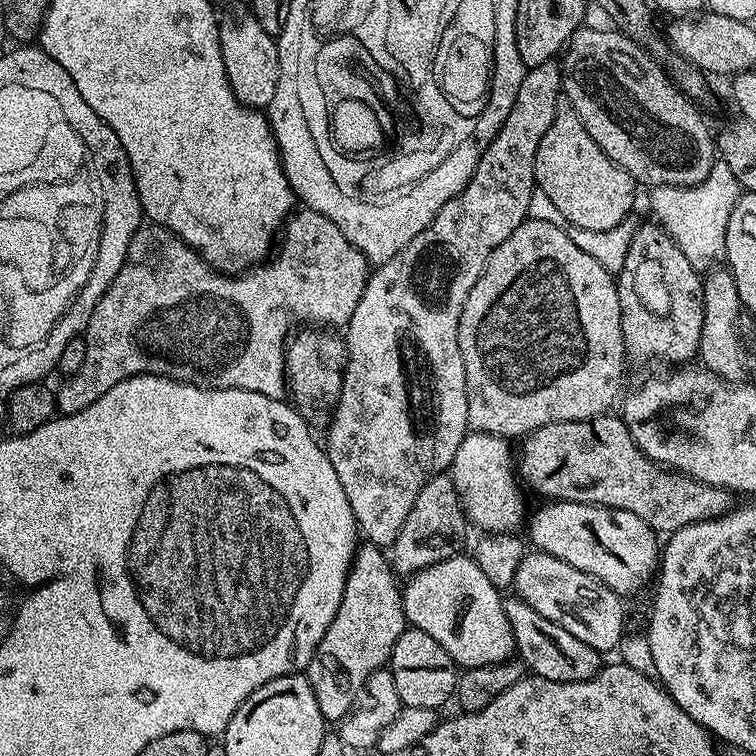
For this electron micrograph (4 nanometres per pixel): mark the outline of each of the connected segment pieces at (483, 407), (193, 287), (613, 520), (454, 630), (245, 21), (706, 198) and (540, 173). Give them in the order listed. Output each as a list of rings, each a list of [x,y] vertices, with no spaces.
[[[527,219],[523,224],[502,242],[488,256],[484,272],[474,282],[466,302],[462,306],[462,314],[458,322],[458,346],[462,350],[462,366],[466,370],[466,394],[468,395],[468,426],[477,432],[492,432],[495,436],[511,437],[511,432],[519,438],[527,437],[536,429],[554,422],[570,422],[571,420],[589,420],[595,416],[603,416],[608,408],[621,395],[620,379],[624,376],[624,335],[620,325],[620,307],[618,306],[618,290],[613,273],[610,273],[586,254],[574,241],[570,234],[550,222]]]
[[[301,207],[285,223],[282,235],[278,240],[278,247],[271,253],[270,259],[239,274],[225,274],[216,271],[185,240],[175,236],[170,229],[163,228],[161,224],[145,223],[134,234],[134,238],[130,242],[122,270],[114,278],[114,282],[108,287],[106,294],[102,294],[102,302],[98,302],[98,306],[94,308],[94,314],[82,337],[86,346],[86,362],[82,364],[82,370],[78,370],[78,374],[67,377],[63,381],[64,385],[58,388],[56,407],[65,416],[80,412],[98,398],[102,398],[102,394],[106,394],[106,390],[118,386],[118,382],[135,376],[168,376],[172,380],[180,380],[184,384],[196,384],[200,388],[237,388],[238,390],[250,390],[254,394],[262,394],[271,400],[284,400],[286,396],[284,357],[286,355],[286,341],[289,339],[290,333],[297,326],[304,326],[309,322],[316,326],[347,325],[362,298],[369,275],[370,265],[367,258],[348,241],[346,234],[342,234],[342,230],[338,230],[338,226],[334,226],[334,222],[330,222],[330,218],[306,207]]]
[[[557,500],[555,502],[545,503],[545,508],[537,510],[536,514],[531,515],[530,521],[527,523],[526,529],[528,528],[528,536],[532,539],[531,547],[533,549],[550,554],[554,558],[559,560],[565,560],[570,566],[574,566],[578,570],[582,570],[586,574],[590,574],[598,582],[602,582],[621,598],[627,598],[635,594],[636,590],[640,589],[642,584],[646,583],[648,579],[653,579],[654,573],[657,571],[658,565],[662,559],[662,544],[658,539],[658,534],[655,532],[649,524],[642,522],[642,518],[638,518],[638,514],[630,514],[630,510],[618,510],[617,508],[603,508],[597,504],[579,504],[578,502],[570,502],[569,500]]]
[[[457,554],[440,560],[437,564],[426,566],[420,572],[414,572],[402,584],[404,597],[404,619],[411,627],[422,630],[450,654],[450,658],[461,669],[479,670],[487,664],[500,664],[513,659],[516,642],[510,628],[510,618],[506,618],[504,609],[505,597],[486,574],[480,569],[479,563],[465,554]]]
[[[251,12],[221,15],[219,21],[219,44],[222,62],[226,66],[226,78],[234,90],[237,100],[247,108],[267,109],[270,98],[274,98],[274,86],[278,86],[278,46],[275,39],[266,34]]]
[[[722,158],[717,159],[710,173],[700,184],[693,187],[656,187],[650,193],[650,208],[653,219],[664,228],[682,254],[686,255],[698,270],[713,265],[716,259],[724,256],[726,226],[730,214],[740,197],[742,186],[737,182],[734,172]]]
[[[567,102],[559,105],[550,130],[542,134],[535,155],[535,180],[569,224],[586,230],[608,230],[623,223],[634,204],[638,185],[600,149]]]

